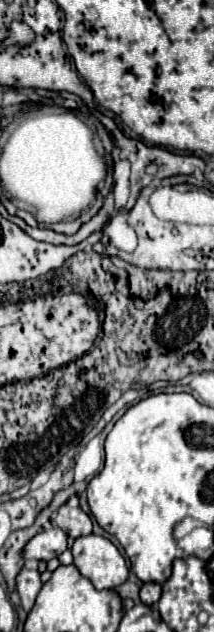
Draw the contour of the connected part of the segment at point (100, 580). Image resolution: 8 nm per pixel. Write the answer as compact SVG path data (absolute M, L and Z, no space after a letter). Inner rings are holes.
M101 535L77 537L73 547L73 563L95 589L113 589L127 581L129 569L119 549Z

